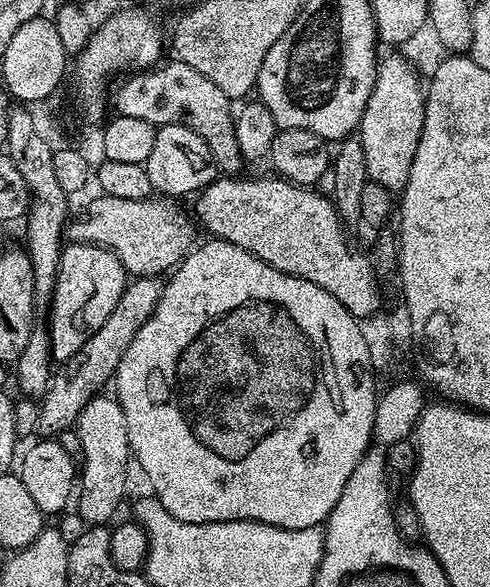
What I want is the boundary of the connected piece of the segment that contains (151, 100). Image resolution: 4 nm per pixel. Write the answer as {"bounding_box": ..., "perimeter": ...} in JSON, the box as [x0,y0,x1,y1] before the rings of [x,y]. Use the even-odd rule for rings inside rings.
{"bounding_box":[114,59,245,173],"perimeter":[[[177,59],[170,63],[163,62],[150,70],[139,70],[120,79],[119,89],[115,92],[114,111],[129,118],[145,118],[145,122],[156,126],[180,124],[193,130],[193,134],[201,134],[201,138],[205,138],[205,146],[209,146],[220,173],[238,173],[245,161],[235,137],[233,102],[221,94],[205,74],[197,74],[193,66],[185,66]]]}

